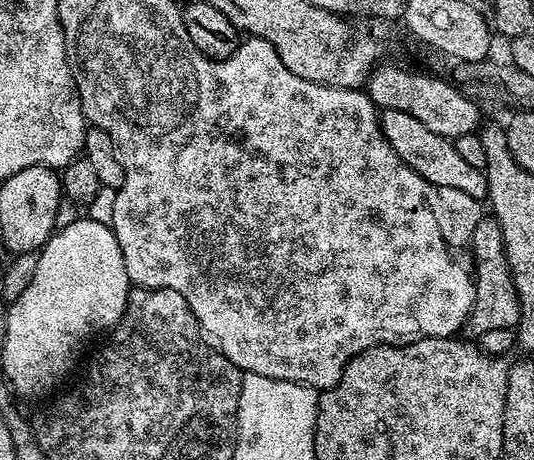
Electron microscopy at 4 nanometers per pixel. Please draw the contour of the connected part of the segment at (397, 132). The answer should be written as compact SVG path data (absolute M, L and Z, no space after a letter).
M385 108L379 113L379 117L380 129L386 142L390 142L394 154L398 154L398 158L402 158L402 162L406 162L410 170L422 174L422 178L426 178L426 182L434 182L434 186L450 186L450 190L462 190L462 194L470 194L470 198L487 201L488 183L483 171L467 164L459 156L453 141L426 130L422 122L410 118L410 114L402 114L402 110Z

